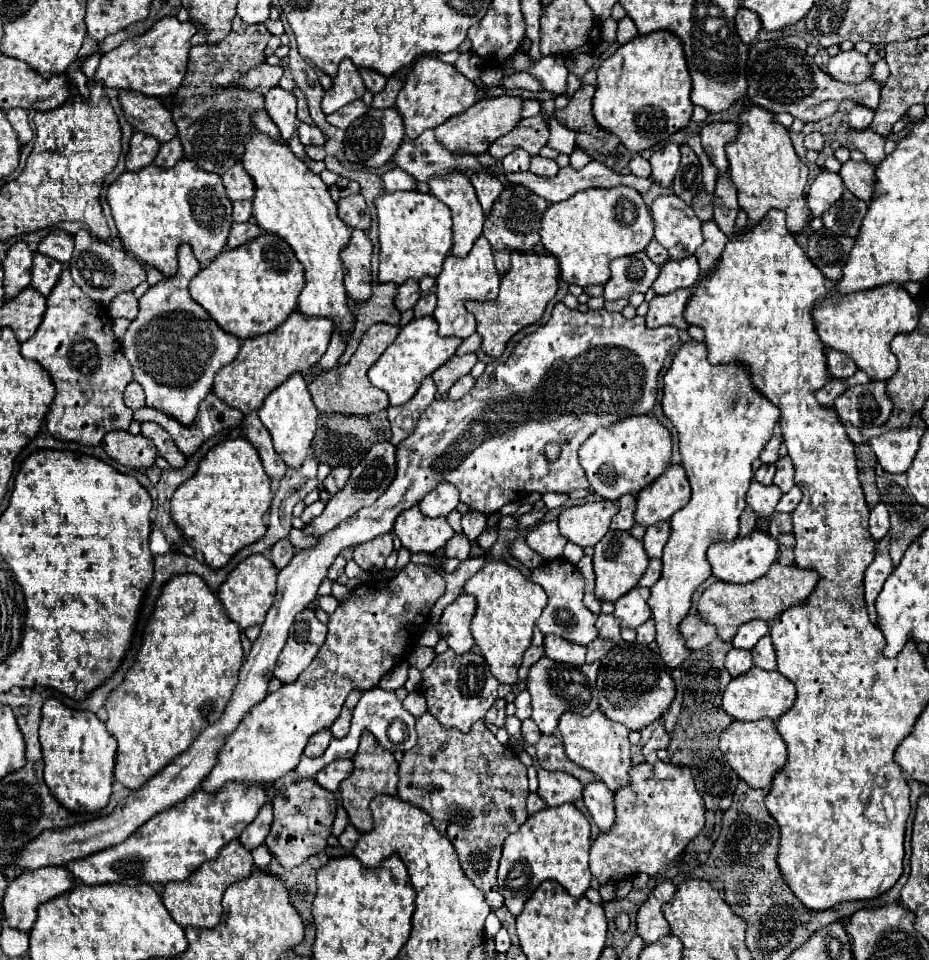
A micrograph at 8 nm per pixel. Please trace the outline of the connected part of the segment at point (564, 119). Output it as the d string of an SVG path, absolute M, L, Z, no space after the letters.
M590 84L580 86L576 94L570 98L568 106L562 110L556 110L556 120L574 132L580 130L580 132L588 132L592 136L604 138L606 132L596 124L592 114L594 92L596 92L596 86L590 86Z

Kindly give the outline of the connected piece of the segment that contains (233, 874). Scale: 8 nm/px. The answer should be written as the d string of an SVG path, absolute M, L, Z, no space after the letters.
M236 838L232 842L228 842L218 858L214 860L206 860L198 870L194 870L184 882L168 882L164 884L164 906L168 908L168 912L172 914L172 918L180 924L180 926L198 926L198 928L214 928L220 922L222 916L222 894L224 890L236 882L246 878L254 868L254 860L250 850Z

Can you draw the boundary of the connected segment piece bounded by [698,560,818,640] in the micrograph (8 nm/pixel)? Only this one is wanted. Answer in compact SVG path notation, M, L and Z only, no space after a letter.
M776 560L772 568L752 584L732 584L732 582L720 582L720 580L710 584L698 600L698 616L704 622L716 626L720 640L732 640L740 624L750 622L754 618L770 622L778 614L782 614L786 608L794 604L802 604L806 596L810 596L810 592L814 590L816 582L818 582L818 572L804 570L794 564L782 566Z

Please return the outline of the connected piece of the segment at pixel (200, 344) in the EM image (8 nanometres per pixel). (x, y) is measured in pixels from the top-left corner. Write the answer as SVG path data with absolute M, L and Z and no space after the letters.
M182 244L178 248L178 272L162 278L140 298L140 312L122 340L122 354L146 394L146 406L162 410L184 426L196 418L200 402L212 390L216 372L232 362L240 350L240 340L224 332L188 294L188 282L198 270L200 262L192 248Z

